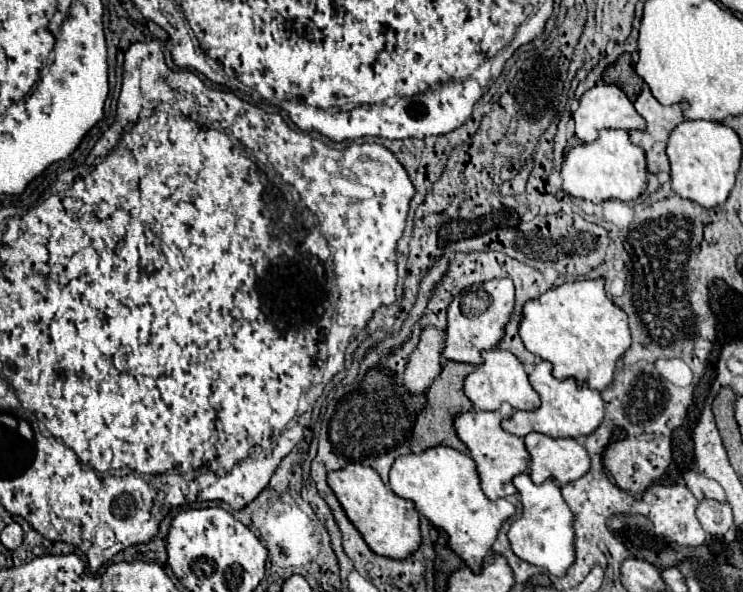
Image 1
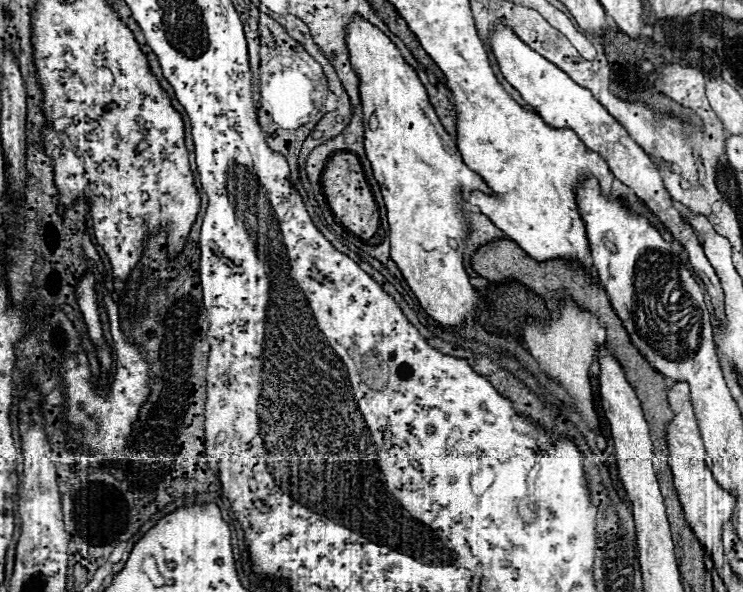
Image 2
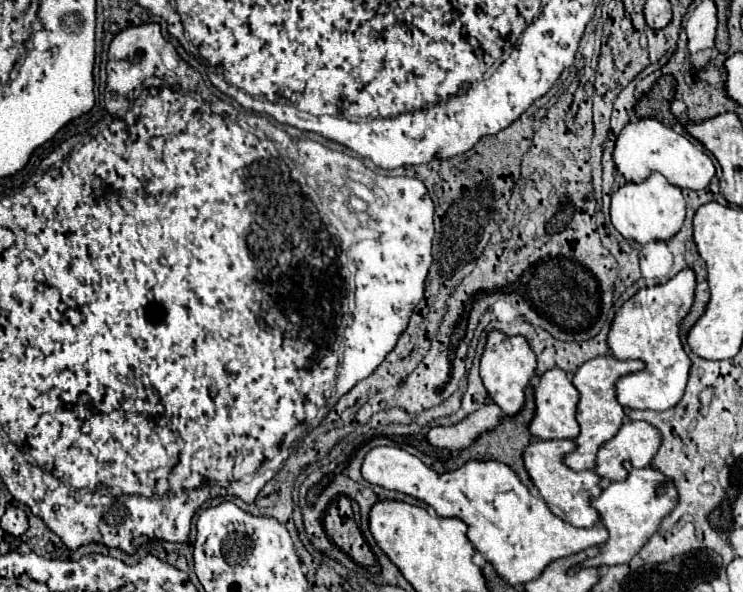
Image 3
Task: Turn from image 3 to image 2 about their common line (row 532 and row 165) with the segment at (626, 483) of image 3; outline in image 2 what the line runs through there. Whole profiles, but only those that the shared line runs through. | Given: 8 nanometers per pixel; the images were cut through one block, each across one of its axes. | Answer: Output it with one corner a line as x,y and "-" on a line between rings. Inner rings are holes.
496,26
494,34
492,34
492,52
498,60
498,66
504,74
504,78
520,92
524,102
540,118
544,118
546,124
550,124
554,128
574,130
580,136
580,140
586,144
586,148
592,150
592,152
598,152
608,162
610,172
620,182
624,182
662,220
662,224
682,244
684,252
688,254
690,264
694,266
696,274
700,276
700,280
704,282
704,286
706,286
706,290
712,298
718,320
722,320
722,300
724,300
724,296
722,296
720,282
714,274
714,268
710,266
708,258
704,256
702,246
700,246
692,226
686,224
682,220
682,216
676,212
676,208
672,206
672,198
668,196
668,192
662,184
658,168
650,162
650,158
644,154
644,150
628,136
624,126
614,116
610,116
606,112
606,108
602,108
602,104
598,104
598,100
592,96
590,90
578,86
574,80
570,80
570,76
566,76
566,72
562,72
558,66
554,66
552,62
548,62
546,58
536,54
526,44
522,44
522,40
518,40
518,36
514,36
514,32
510,32
510,28

